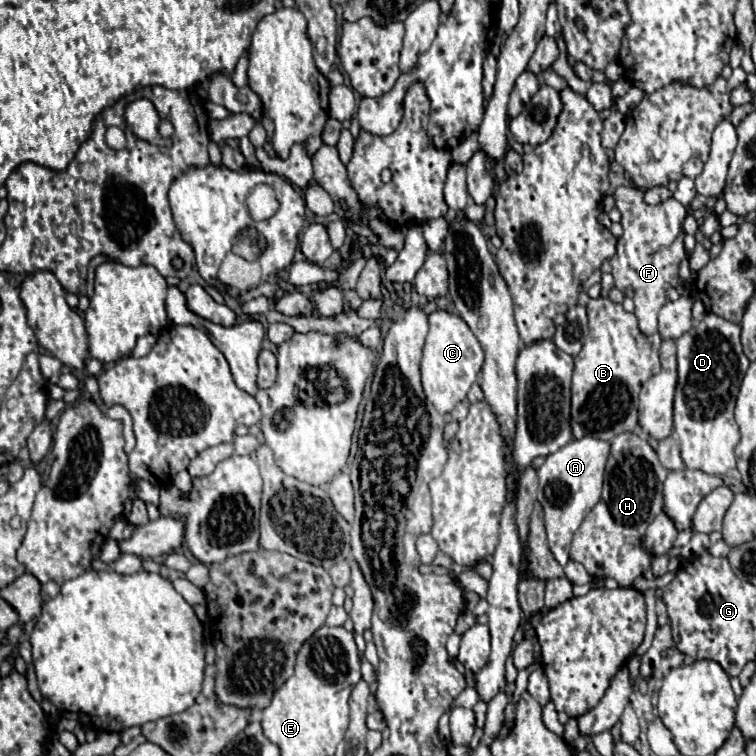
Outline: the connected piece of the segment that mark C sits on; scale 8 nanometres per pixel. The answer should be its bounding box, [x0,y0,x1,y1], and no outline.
[420,310,484,414]

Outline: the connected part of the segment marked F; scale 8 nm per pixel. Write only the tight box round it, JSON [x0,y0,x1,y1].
[612,186,686,336]

